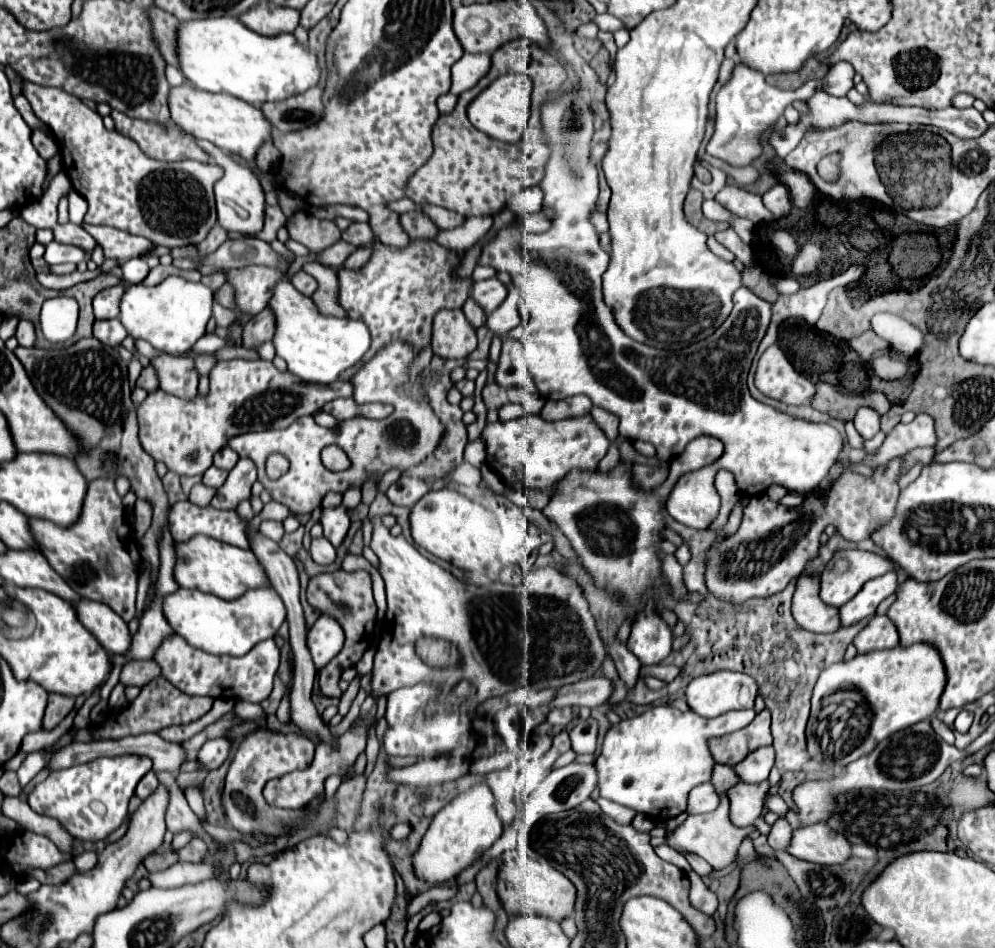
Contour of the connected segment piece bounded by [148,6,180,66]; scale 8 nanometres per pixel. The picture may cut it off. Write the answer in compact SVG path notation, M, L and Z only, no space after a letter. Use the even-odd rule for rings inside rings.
M152 6L148 13L162 58L166 60L166 64L178 66L178 62L176 62L176 28L180 22L174 18L174 14L156 6Z

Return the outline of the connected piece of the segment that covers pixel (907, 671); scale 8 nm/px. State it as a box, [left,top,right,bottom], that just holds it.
[806,642,946,766]

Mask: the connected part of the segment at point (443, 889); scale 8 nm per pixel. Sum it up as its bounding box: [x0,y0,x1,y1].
[406,886,457,920]

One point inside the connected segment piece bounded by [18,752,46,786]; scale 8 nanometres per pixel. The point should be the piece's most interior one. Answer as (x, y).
(35, 762)

